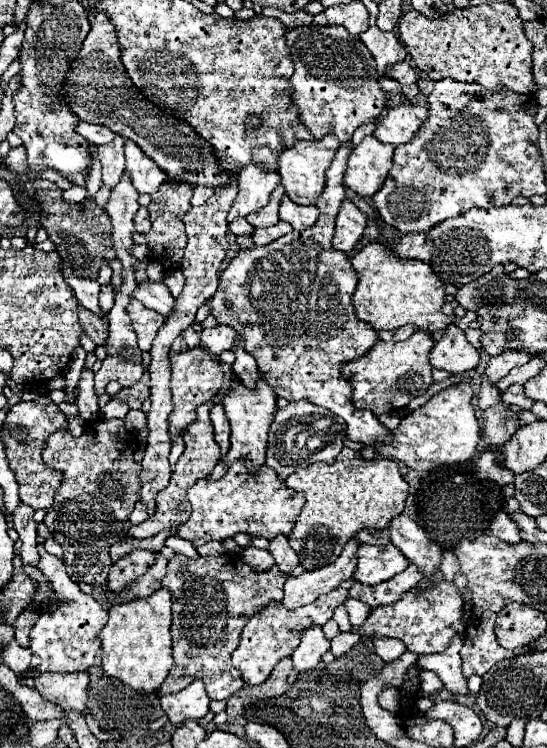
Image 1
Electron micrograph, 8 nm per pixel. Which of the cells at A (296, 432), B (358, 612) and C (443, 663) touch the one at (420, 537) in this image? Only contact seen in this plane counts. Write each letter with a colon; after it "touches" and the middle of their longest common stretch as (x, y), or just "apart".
A: apart
B: apart
C: apart

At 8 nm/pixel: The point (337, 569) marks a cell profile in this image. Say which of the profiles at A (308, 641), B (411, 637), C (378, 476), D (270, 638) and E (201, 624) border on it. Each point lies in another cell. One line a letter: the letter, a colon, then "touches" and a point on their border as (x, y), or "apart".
A: apart
B: apart
C: touches (335, 558)
D: touches (315, 598)
E: touches (284, 588)

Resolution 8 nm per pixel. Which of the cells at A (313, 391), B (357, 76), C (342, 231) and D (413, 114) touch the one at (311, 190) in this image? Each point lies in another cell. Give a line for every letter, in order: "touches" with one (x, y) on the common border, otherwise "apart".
A: touches (325, 172)
B: touches (327, 134)
C: apart
D: apart

